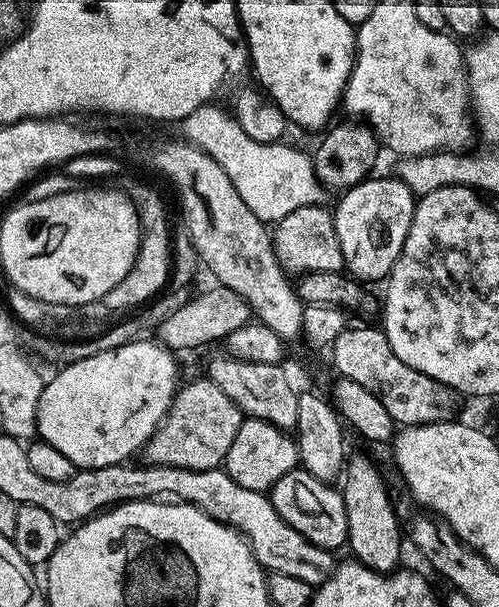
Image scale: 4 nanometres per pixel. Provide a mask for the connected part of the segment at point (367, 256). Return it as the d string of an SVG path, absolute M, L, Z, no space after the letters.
M371 176L353 186L351 190L345 191L339 198L342 199L339 200L338 207L333 207L332 213L336 224L336 236L340 236L343 267L353 277L366 284L371 284L370 282L376 281L377 278L385 279L400 256L400 248L404 248L404 240L412 224L416 195L408 188L408 184L401 182L397 176L390 178Z

